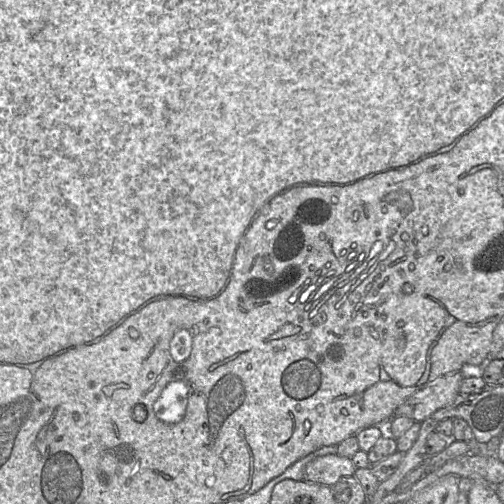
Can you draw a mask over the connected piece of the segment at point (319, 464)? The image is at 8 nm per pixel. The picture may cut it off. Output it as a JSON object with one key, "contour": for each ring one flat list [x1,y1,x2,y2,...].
{"contour":[[328,454,317,457,306,465,304,480,331,487,341,477,353,476,356,469,351,458]]}

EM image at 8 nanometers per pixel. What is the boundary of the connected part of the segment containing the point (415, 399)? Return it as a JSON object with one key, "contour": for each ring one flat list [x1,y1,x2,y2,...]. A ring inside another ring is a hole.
{"contour":[[455,372,431,382,410,395,394,412,394,417,405,416,421,423,437,410,452,403,459,394,460,383,466,372]]}

